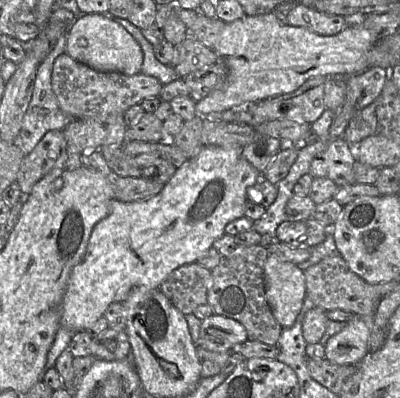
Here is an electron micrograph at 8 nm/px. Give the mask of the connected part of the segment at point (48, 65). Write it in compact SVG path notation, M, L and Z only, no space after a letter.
M63 33L56 40L54 46L40 63L37 69L32 98L23 117L17 143L22 147L25 155L30 153L43 136L51 130L63 130L74 118L64 113L58 104L57 97L52 89L52 70L55 60L66 53L67 33Z

